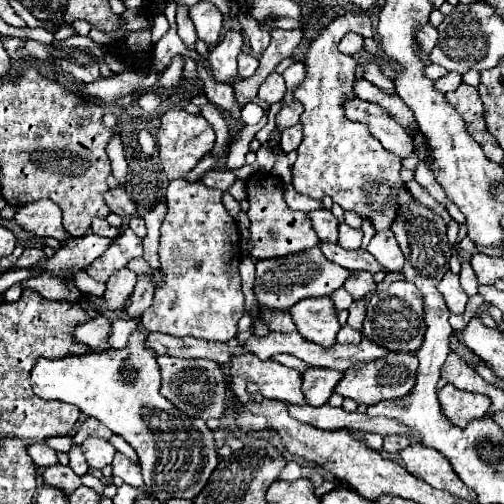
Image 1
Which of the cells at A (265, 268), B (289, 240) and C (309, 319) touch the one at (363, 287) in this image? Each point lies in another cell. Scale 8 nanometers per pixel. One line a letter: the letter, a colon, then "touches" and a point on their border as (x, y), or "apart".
A: touches (347, 278)
B: apart
C: apart

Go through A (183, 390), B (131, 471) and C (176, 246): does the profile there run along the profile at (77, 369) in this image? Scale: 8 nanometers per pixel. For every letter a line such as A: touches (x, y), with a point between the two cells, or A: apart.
A: touches (169, 399)
B: touches (141, 475)
C: touches (143, 326)

